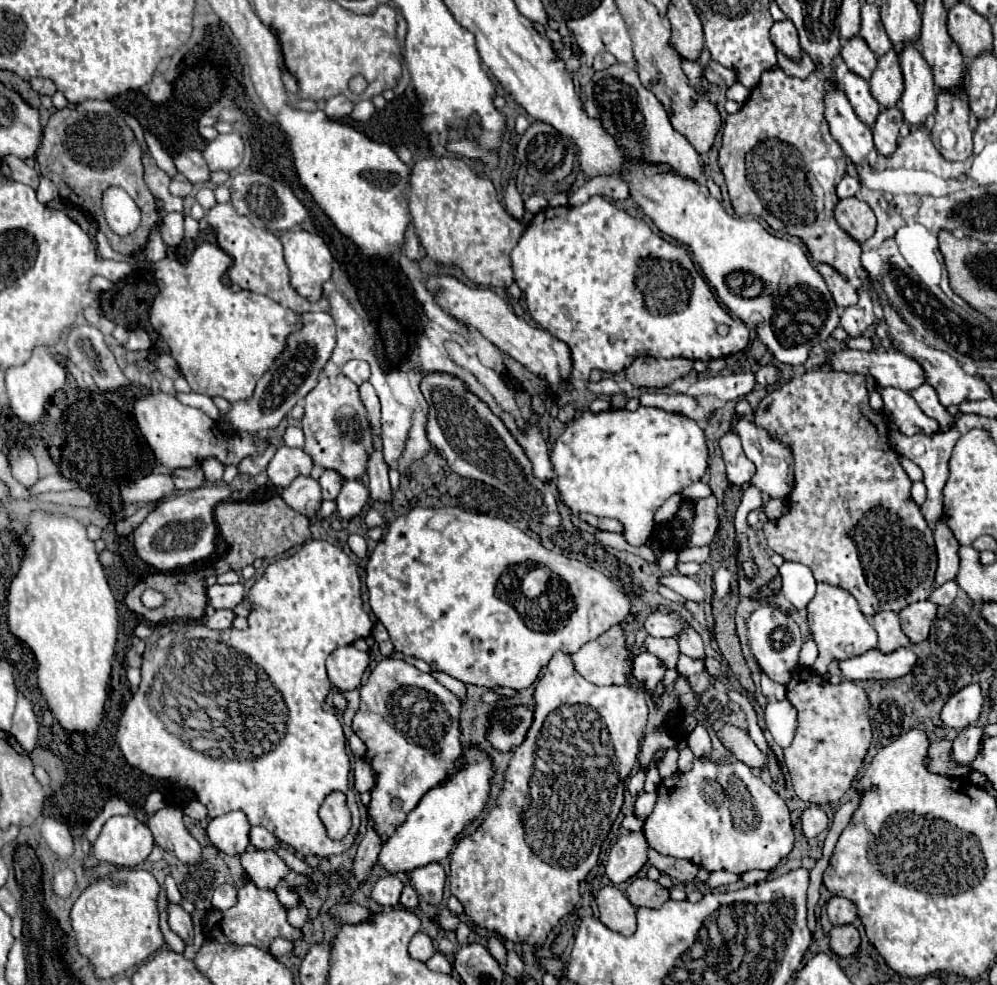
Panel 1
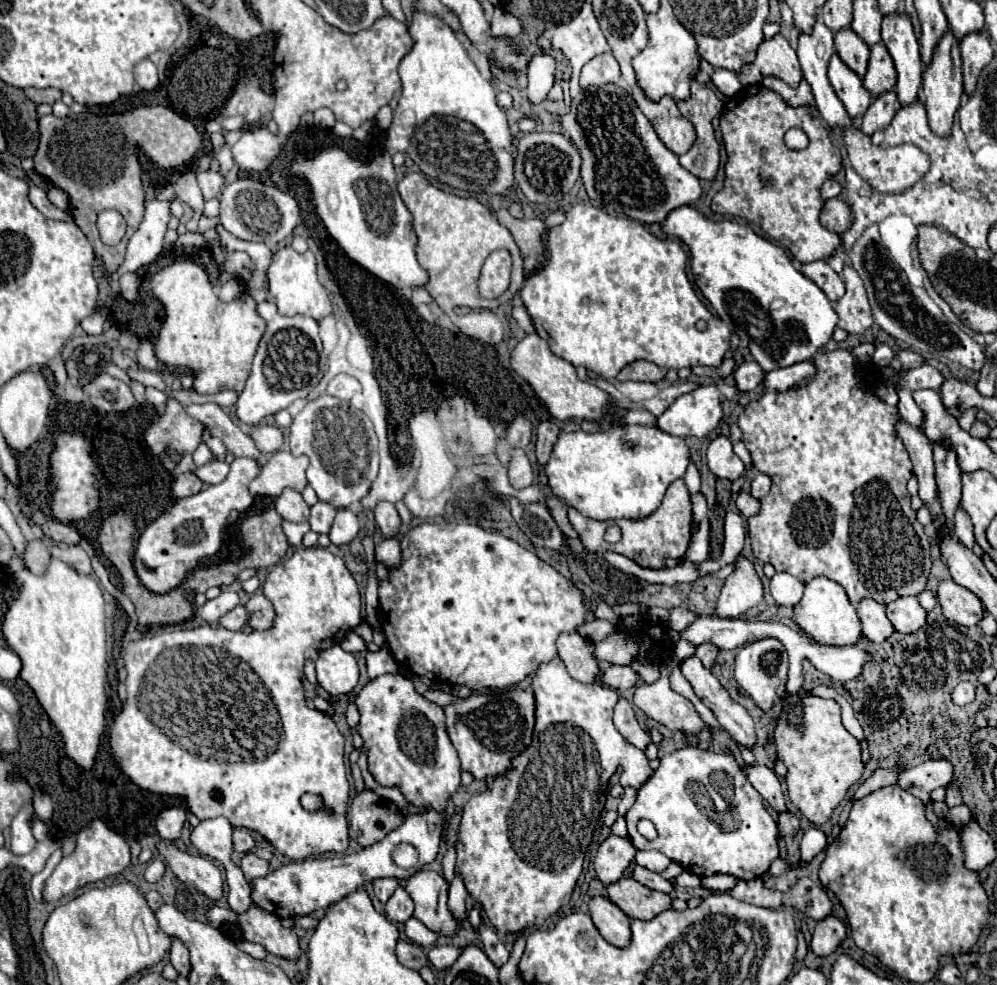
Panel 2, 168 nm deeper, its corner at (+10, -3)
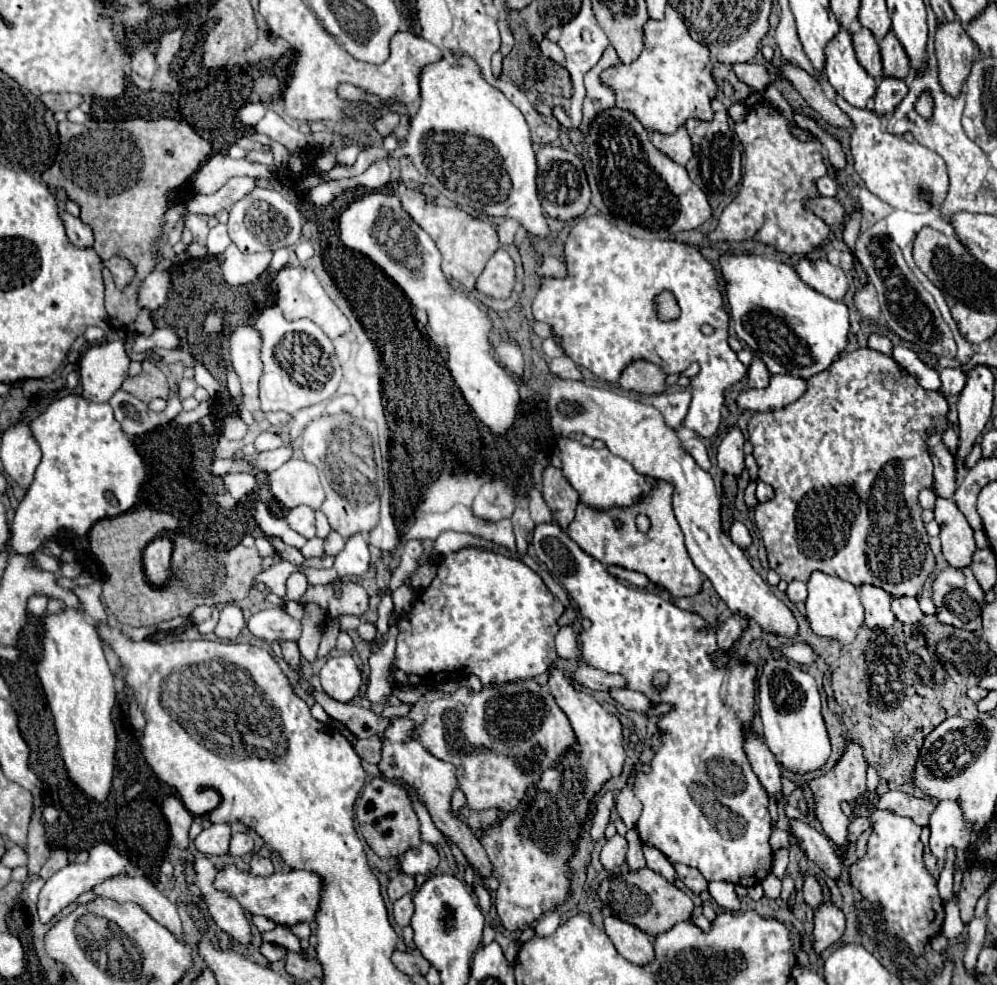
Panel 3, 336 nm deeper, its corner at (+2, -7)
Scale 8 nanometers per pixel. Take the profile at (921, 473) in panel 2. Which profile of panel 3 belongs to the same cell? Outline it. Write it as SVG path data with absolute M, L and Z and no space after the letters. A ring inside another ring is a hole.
M937 500L935 520L941 526L941 546L947 562L953 568L971 566L971 556L977 550L973 530L953 500Z

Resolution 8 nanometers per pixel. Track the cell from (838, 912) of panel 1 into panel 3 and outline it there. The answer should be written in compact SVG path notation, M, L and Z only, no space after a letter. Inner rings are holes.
M801 872L801 876L803 876L803 898L805 898L805 902L807 902L811 908L817 908L817 904L821 904L821 900L823 900L821 886L819 886L819 882L817 882L813 876L809 876L807 872Z

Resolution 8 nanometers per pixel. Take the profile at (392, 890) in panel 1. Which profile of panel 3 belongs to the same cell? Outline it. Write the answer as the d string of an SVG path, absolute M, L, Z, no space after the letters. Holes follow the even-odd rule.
M399 872L395 878L391 878L389 888L387 888L387 894L389 894L389 900L395 902L395 900L399 900L403 894L411 894L413 890L415 890L415 878L409 876L409 874Z

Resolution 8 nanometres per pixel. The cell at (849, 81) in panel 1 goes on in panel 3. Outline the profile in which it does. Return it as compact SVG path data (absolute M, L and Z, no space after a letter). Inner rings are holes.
M841 28L833 40L825 46L825 64L823 74L835 88L839 96L843 96L849 104L863 108L877 88L873 76L865 72L865 68L857 62L851 30Z

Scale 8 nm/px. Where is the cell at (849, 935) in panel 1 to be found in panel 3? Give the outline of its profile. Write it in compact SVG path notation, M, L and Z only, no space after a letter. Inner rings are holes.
M823 900L815 912L813 920L813 950L821 954L833 942L841 938L845 930L845 914L833 900Z

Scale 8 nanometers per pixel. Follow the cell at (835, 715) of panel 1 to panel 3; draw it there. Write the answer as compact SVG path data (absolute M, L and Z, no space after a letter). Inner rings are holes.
M849 740L847 742L847 750L843 752L843 756L837 762L837 766L833 768L833 772L823 774L823 776L811 780L811 784L809 784L811 792L815 796L815 816L821 822L825 836L835 846L845 846L843 854L847 852L847 844L849 844L847 826L851 822L851 818L843 810L843 804L849 804L849 806L855 804L865 794L865 790L867 790L865 782L867 782L867 764L865 764L865 758L861 756L861 746L853 744L853 740Z

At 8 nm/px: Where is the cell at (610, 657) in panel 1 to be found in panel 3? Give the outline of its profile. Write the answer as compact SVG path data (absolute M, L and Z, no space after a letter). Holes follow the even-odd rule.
M561 626L557 636L555 636L555 646L557 654L567 660L577 660L579 656L579 646L577 646L577 636L571 630L571 626Z

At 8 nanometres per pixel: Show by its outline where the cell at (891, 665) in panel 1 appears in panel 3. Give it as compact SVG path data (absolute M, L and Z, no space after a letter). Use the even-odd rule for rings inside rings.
M793 640L789 644L783 644L783 646L779 646L779 650L781 650L783 656L787 656L787 658L799 662L799 664L811 664L815 660L815 654L813 654L811 646L807 646L801 640Z

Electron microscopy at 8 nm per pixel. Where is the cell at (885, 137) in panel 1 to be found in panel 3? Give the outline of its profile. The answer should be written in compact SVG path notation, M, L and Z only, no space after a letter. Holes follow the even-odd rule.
M891 76L883 78L877 86L877 92L875 92L875 112L879 116L893 112L895 106L905 98L905 94L907 94L905 80L891 78Z

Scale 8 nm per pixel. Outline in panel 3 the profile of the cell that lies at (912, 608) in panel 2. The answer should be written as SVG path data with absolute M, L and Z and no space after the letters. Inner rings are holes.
M893 598L891 600L891 610L897 616L897 620L901 620L903 624L917 624L923 618L923 612L919 610L917 598Z

